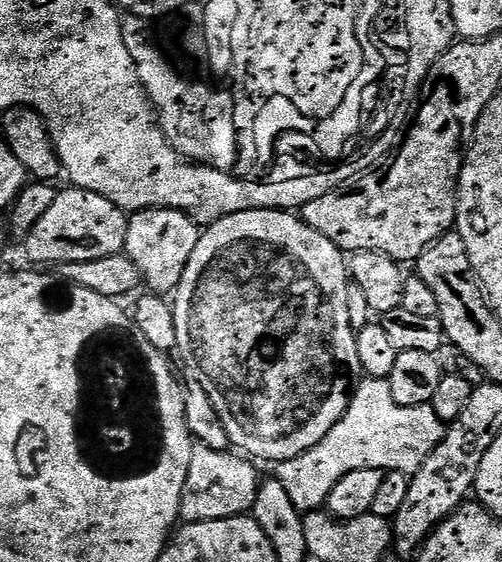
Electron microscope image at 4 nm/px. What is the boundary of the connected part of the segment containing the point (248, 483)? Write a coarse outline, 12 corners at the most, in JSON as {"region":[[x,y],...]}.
{"region":[[195,444],[178,508],[186,523],[249,514],[257,465]]}

